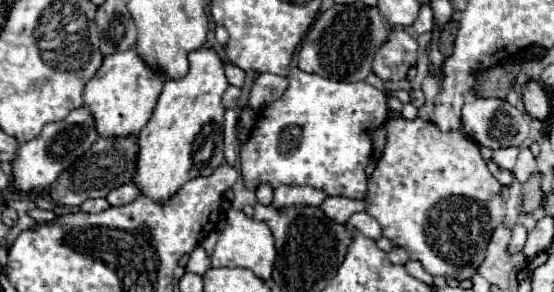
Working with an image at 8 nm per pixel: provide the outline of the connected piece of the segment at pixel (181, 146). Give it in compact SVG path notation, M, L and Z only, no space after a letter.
M202 47L188 55L190 71L180 77L164 83L164 89L158 97L158 103L154 107L154 113L146 127L138 133L138 173L134 177L134 183L140 187L140 191L154 201L166 201L172 193L180 189L186 181L198 177L198 175L210 175L222 161L224 161L224 105L222 95L228 89L228 79L224 73L224 61L218 55L214 47Z

